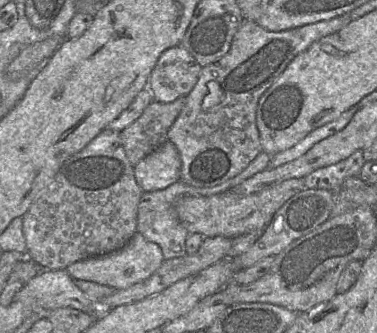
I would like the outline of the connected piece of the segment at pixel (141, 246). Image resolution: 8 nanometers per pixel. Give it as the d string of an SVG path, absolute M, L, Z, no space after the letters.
M137 231L121 249L102 256L86 258L70 264L65 271L73 280L95 282L114 290L126 289L149 278L162 264L160 247Z

